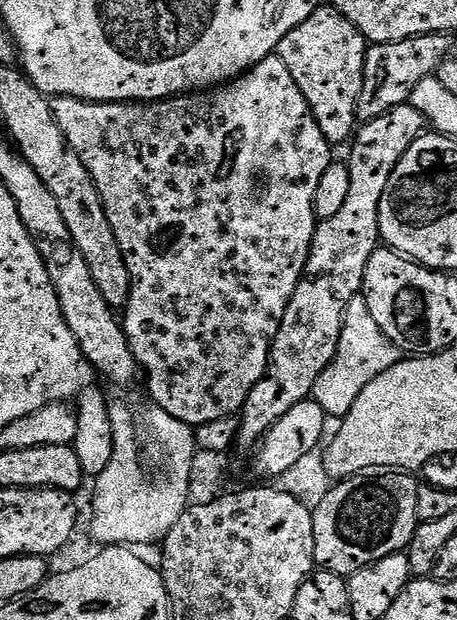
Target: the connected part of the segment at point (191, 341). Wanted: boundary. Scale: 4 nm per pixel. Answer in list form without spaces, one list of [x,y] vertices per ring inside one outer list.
[[[272,54],[230,82],[182,96],[168,96],[166,100],[128,102],[57,96],[51,100],[51,109],[53,118],[57,118],[57,126],[61,126],[61,134],[65,134],[69,146],[77,150],[77,158],[85,162],[85,170],[89,170],[89,178],[93,178],[93,186],[97,186],[97,194],[101,194],[109,226],[113,226],[113,234],[117,234],[117,246],[121,246],[125,266],[131,275],[131,297],[127,300],[126,308],[122,309],[121,323],[135,361],[145,376],[147,372],[147,384],[155,399],[152,401],[173,418],[192,426],[234,417],[249,398],[249,390],[253,390],[253,386],[257,386],[265,374],[271,357],[271,343],[275,341],[277,330],[285,318],[293,290],[297,290],[299,280],[303,277],[317,223],[313,194],[317,194],[317,182],[321,182],[321,174],[325,174],[333,162],[333,146],[325,134],[321,134],[321,126],[317,126],[309,110],[305,94],[301,94],[297,82],[293,82],[289,66],[281,62],[278,54]]]

